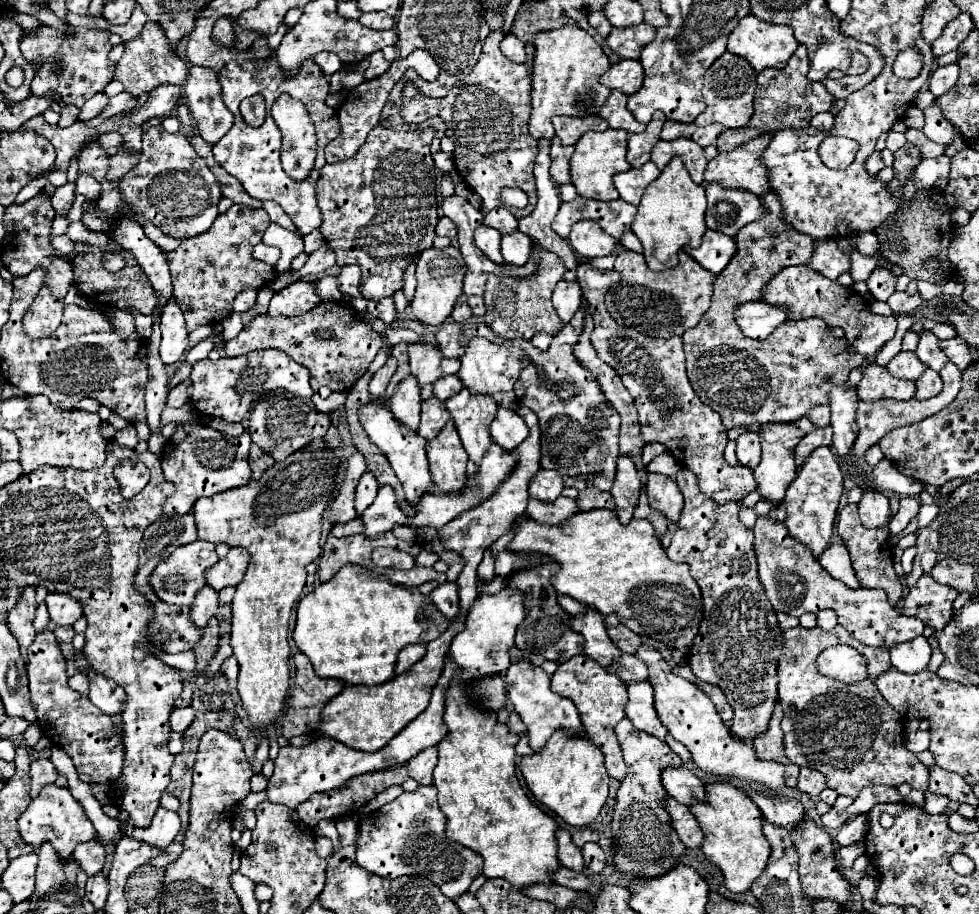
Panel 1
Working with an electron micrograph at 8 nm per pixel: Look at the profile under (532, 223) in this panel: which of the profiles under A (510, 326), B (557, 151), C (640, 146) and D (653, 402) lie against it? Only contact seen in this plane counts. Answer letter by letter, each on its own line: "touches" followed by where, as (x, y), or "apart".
A: touches (552, 253)
B: touches (550, 164)
C: apart
D: touches (575, 270)

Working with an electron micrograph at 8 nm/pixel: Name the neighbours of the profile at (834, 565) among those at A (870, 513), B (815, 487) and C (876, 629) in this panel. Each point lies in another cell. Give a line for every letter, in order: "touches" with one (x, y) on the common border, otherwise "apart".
A: apart
B: touches (824, 550)
C: touches (836, 578)

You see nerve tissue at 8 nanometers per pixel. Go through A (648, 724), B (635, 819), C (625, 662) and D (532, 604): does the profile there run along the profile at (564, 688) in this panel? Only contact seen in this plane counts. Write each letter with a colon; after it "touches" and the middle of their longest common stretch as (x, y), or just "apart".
A: touches (627, 699)
B: touches (620, 748)
C: touches (616, 674)
D: touches (571, 657)

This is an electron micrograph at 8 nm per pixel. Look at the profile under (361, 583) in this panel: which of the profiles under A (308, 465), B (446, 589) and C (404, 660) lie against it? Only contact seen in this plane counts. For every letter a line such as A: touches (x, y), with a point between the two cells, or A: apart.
A: touches (298, 600)
B: touches (437, 608)
C: touches (401, 650)

